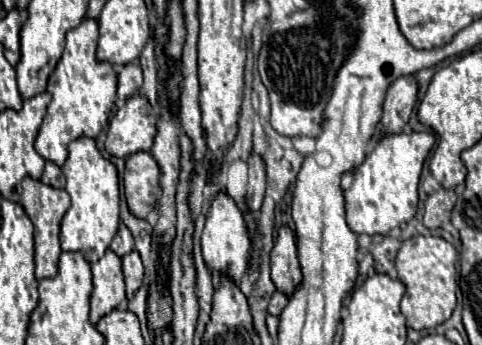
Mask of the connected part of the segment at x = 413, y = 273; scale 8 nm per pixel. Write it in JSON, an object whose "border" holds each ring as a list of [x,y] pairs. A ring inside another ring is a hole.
{"border":[[[416,236],[402,242],[396,256],[398,280],[406,286],[402,298],[402,314],[406,316],[408,328],[436,328],[452,316],[456,306],[456,248],[444,238],[436,236]]]}

